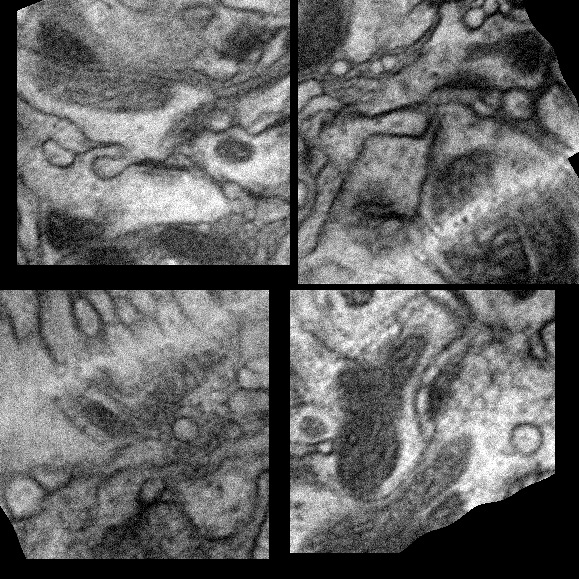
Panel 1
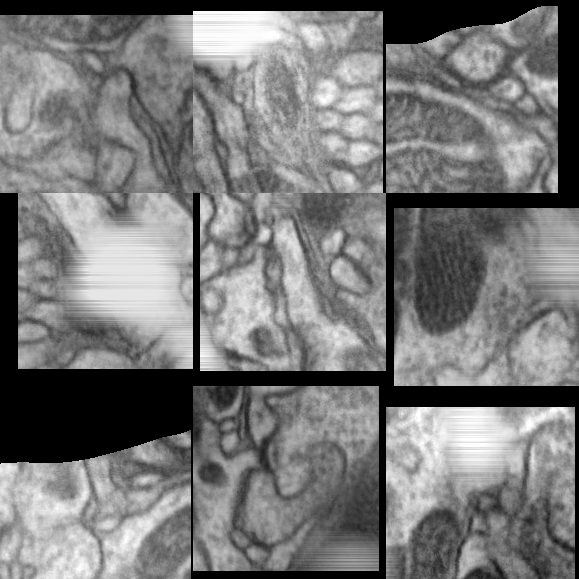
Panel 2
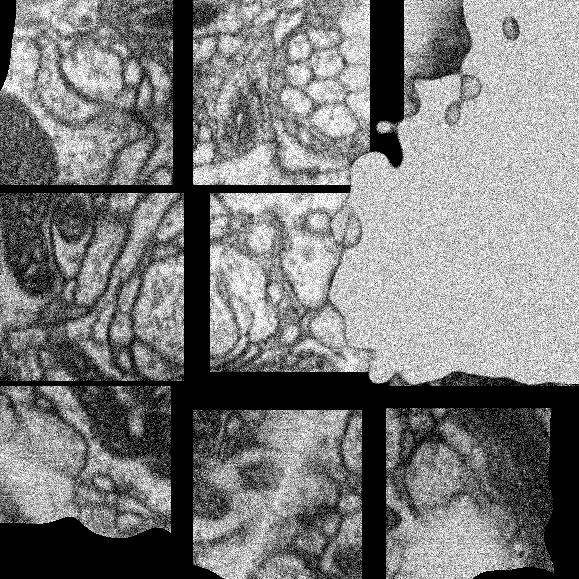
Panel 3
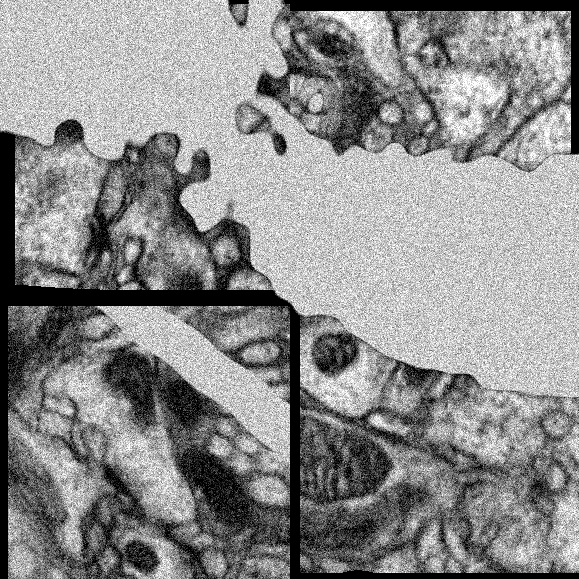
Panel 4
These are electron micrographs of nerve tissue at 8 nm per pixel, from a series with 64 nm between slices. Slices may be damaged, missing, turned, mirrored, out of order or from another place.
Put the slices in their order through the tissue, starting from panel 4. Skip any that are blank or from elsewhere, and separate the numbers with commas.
4, 1, 2, 3

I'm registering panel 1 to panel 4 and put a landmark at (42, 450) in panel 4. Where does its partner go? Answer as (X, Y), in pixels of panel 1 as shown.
(91, 117)

